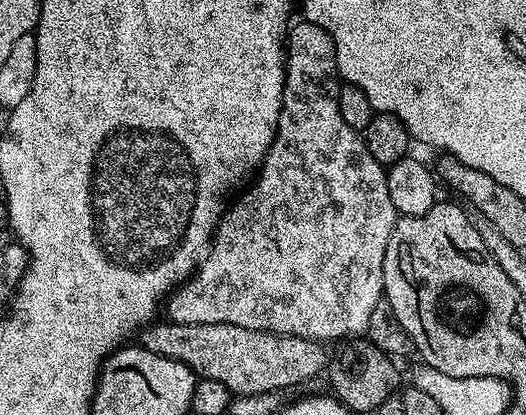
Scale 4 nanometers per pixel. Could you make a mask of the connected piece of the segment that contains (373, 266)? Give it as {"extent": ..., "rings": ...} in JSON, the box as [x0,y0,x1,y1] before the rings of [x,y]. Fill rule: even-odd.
{"extent":[167,20,398,344],"rings":[[[304,20],[298,21],[297,26],[294,25],[287,35],[287,53],[285,56],[285,87],[283,88],[283,100],[281,101],[281,115],[277,121],[277,131],[273,137],[271,148],[267,152],[265,161],[262,162],[260,170],[257,171],[255,177],[252,179],[249,191],[238,200],[237,203],[230,205],[225,213],[221,215],[220,222],[217,223],[217,230],[213,233],[213,240],[208,250],[205,252],[205,257],[201,259],[201,263],[197,265],[196,270],[169,295],[167,299],[167,310],[169,306],[169,314],[167,314],[168,321],[178,322],[179,324],[235,324],[243,328],[251,328],[252,330],[267,330],[271,334],[290,334],[296,338],[307,338],[310,342],[319,342],[322,344],[329,344],[332,338],[341,338],[340,340],[349,340],[354,336],[364,335],[367,328],[367,320],[371,320],[371,312],[375,308],[375,304],[383,301],[385,293],[385,281],[383,280],[383,260],[387,252],[387,244],[391,240],[391,232],[397,227],[398,212],[395,204],[391,204],[391,196],[387,193],[387,170],[386,167],[379,164],[379,160],[375,160],[375,156],[371,156],[371,152],[367,152],[367,144],[364,137],[358,131],[351,128],[351,124],[347,124],[347,120],[343,120],[343,116],[339,116],[339,100],[337,99],[337,92],[339,89],[339,75],[337,72],[337,57],[335,56],[335,44],[333,38],[323,28],[319,28],[315,24],[306,22]]]}

